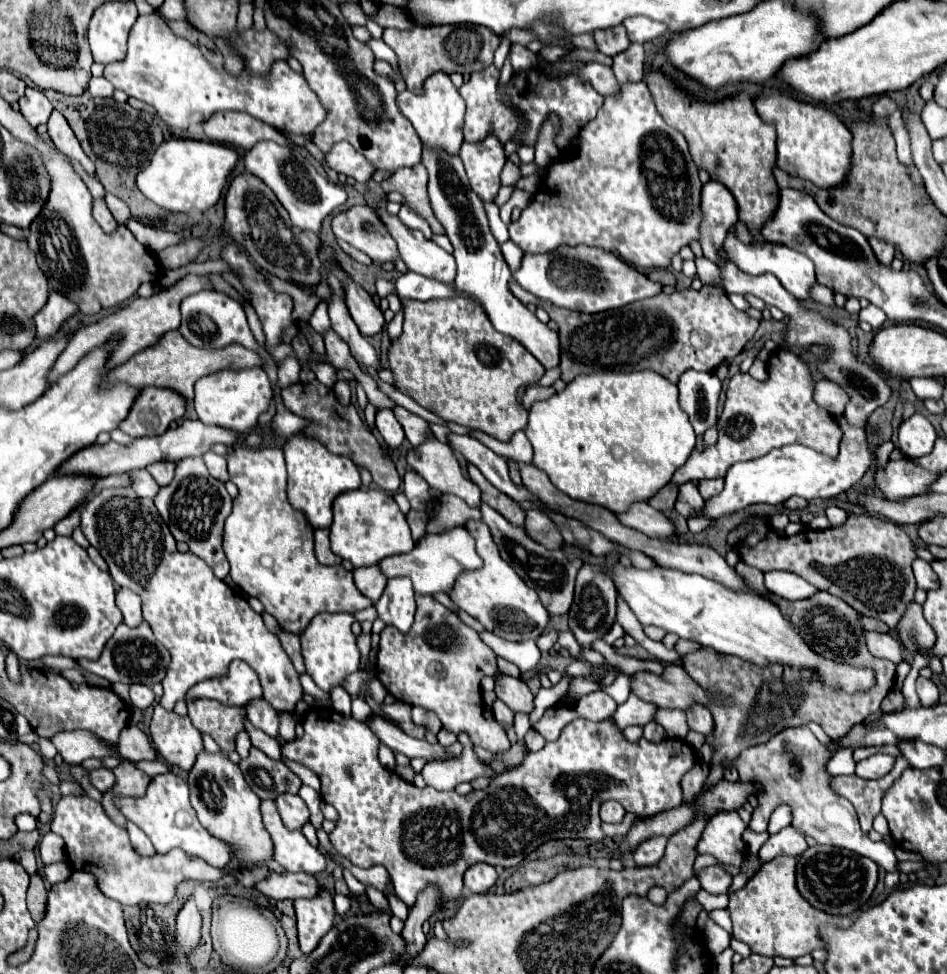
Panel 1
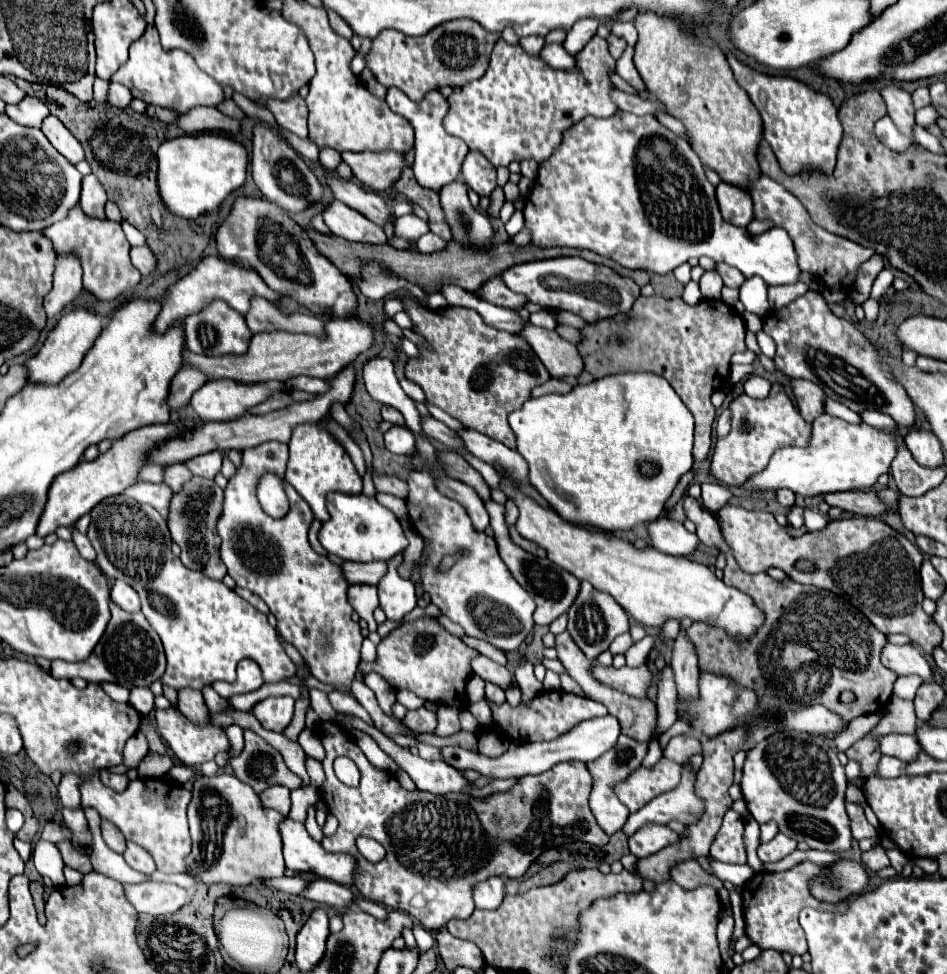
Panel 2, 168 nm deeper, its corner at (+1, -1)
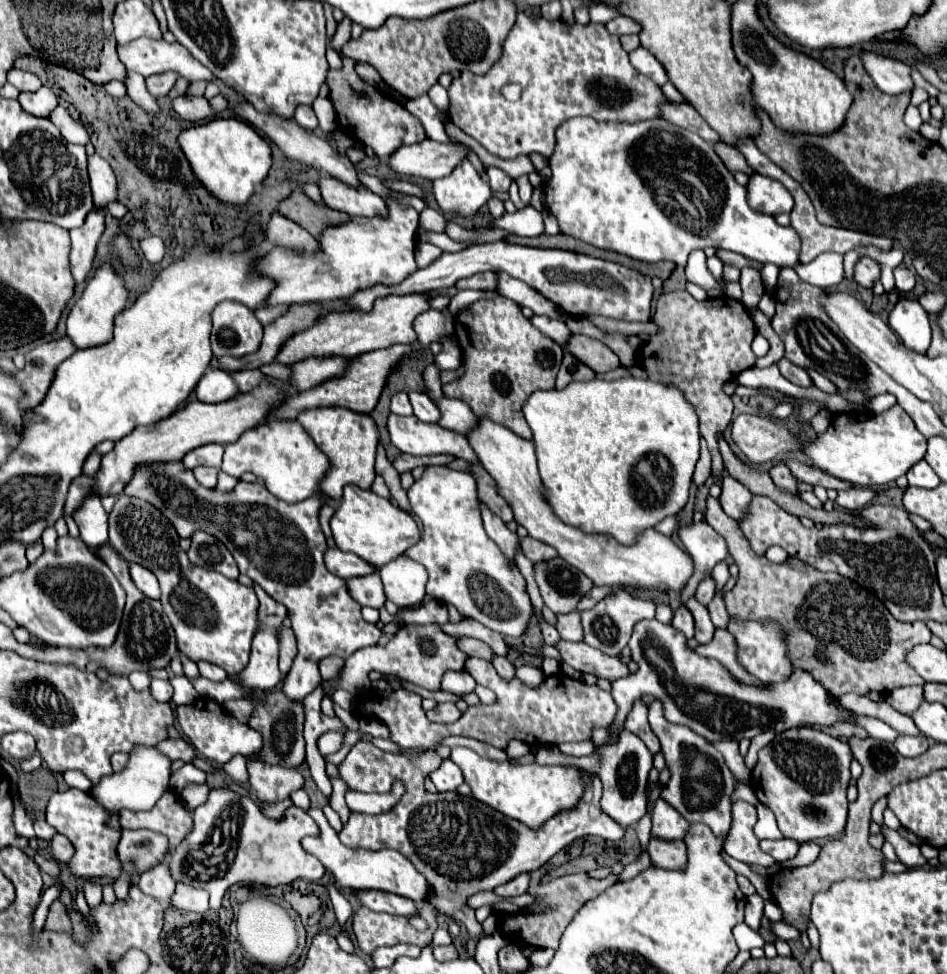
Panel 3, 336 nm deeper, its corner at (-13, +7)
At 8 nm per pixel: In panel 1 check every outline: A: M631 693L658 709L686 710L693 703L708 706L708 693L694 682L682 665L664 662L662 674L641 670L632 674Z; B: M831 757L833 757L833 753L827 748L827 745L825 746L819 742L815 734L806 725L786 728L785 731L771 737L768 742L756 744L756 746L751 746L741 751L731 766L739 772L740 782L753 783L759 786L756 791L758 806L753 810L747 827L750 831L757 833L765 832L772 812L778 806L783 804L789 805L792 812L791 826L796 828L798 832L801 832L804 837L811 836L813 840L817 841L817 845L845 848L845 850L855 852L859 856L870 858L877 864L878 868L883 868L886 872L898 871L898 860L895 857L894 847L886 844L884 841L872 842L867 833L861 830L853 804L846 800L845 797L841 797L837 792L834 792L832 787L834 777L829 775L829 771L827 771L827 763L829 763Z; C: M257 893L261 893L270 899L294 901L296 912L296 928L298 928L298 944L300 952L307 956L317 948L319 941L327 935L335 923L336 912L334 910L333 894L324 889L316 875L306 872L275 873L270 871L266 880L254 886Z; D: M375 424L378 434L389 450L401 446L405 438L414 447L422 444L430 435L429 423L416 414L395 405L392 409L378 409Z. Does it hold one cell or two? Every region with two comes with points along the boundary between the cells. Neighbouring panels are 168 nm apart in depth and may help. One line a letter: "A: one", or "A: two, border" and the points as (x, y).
A: one
B: one
C: two, border (323, 889), (316, 895), (298, 897), (293, 900)
D: two, border (392, 409), (392, 414), (406, 437)

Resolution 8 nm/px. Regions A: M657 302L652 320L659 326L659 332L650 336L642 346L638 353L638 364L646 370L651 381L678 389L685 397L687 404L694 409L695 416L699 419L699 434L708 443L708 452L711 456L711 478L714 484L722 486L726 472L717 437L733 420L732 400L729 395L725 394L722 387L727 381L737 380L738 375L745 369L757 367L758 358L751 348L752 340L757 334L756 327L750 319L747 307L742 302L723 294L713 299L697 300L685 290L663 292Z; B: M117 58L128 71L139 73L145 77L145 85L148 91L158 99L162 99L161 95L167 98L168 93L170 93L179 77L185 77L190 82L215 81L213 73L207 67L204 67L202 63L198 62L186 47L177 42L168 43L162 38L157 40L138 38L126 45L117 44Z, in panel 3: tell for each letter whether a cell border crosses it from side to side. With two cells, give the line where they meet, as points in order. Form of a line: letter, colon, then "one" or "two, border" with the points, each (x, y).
A: one
B: two, border (179, 76), (174, 71), (168, 70), (150, 74), (146, 78)

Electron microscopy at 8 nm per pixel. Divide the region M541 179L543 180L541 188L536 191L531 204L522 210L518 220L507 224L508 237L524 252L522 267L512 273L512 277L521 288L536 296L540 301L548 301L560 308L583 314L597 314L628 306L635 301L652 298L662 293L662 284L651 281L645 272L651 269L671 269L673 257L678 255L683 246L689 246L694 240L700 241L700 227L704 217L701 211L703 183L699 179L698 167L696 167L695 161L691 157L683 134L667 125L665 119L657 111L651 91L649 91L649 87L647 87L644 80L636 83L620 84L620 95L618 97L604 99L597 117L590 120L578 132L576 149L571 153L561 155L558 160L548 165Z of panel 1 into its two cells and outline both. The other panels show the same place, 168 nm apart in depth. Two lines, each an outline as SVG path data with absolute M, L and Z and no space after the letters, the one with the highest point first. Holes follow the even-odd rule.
M642 80L636 83L620 84L620 95L616 98L608 97L604 99L602 108L597 113L597 117L590 120L588 124L583 126L578 132L578 143L576 149L561 155L558 160L548 165L541 176L541 188L536 191L532 198L531 204L522 210L520 218L516 221L508 223L508 237L515 242L524 253L543 254L551 252L562 246L574 247L579 245L587 245L591 247L601 248L605 251L616 253L619 259L627 262L638 271L646 272L651 269L671 269L673 257L678 255L679 250L683 246L689 246L691 242L700 241L700 227L704 217L701 211L701 191L703 183L699 179L698 167L691 157L687 141L679 130L675 130L667 125L665 119L662 118L657 111L656 104L647 87L646 82Z
M587 245L562 246L543 254L524 253L522 267L512 277L540 301L583 314L608 312L662 293L661 283L651 281L645 272L623 262L616 253Z

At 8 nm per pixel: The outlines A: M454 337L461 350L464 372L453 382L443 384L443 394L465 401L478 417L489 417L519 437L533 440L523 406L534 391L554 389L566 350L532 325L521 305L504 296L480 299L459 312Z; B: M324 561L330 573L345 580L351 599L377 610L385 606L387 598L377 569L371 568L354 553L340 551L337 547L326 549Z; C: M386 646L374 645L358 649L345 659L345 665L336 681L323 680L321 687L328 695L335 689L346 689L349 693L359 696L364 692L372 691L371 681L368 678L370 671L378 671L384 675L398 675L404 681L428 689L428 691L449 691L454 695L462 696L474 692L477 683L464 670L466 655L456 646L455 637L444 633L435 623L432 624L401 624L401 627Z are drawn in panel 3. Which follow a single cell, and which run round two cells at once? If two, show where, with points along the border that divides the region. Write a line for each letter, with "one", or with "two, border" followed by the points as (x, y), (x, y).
A: one
B: two, border (376, 572), (372, 571), (360, 576), (351, 576), (345, 580)
C: two, border (463, 668), (448, 670), (441, 678), (441, 690)

